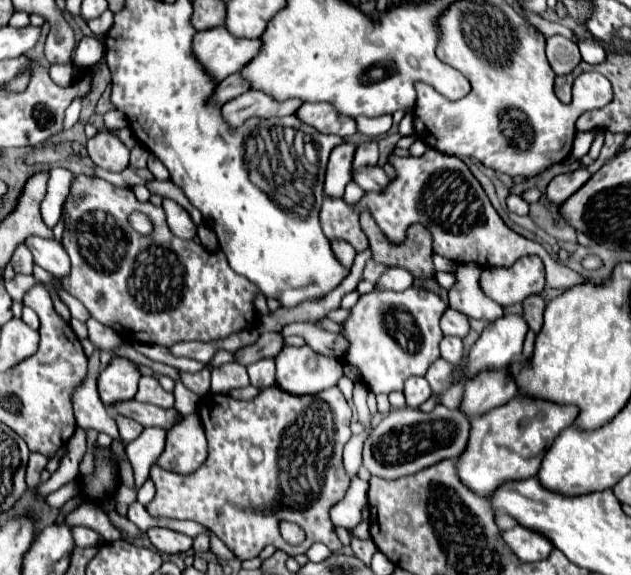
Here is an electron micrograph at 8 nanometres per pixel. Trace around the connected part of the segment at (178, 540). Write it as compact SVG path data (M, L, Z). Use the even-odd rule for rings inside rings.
M155 527L155 529L149 529L147 531L149 535L149 541L153 543L153 547L161 553L185 553L191 549L191 543L193 539L179 533L179 531L171 531L171 529L161 529L161 527Z

